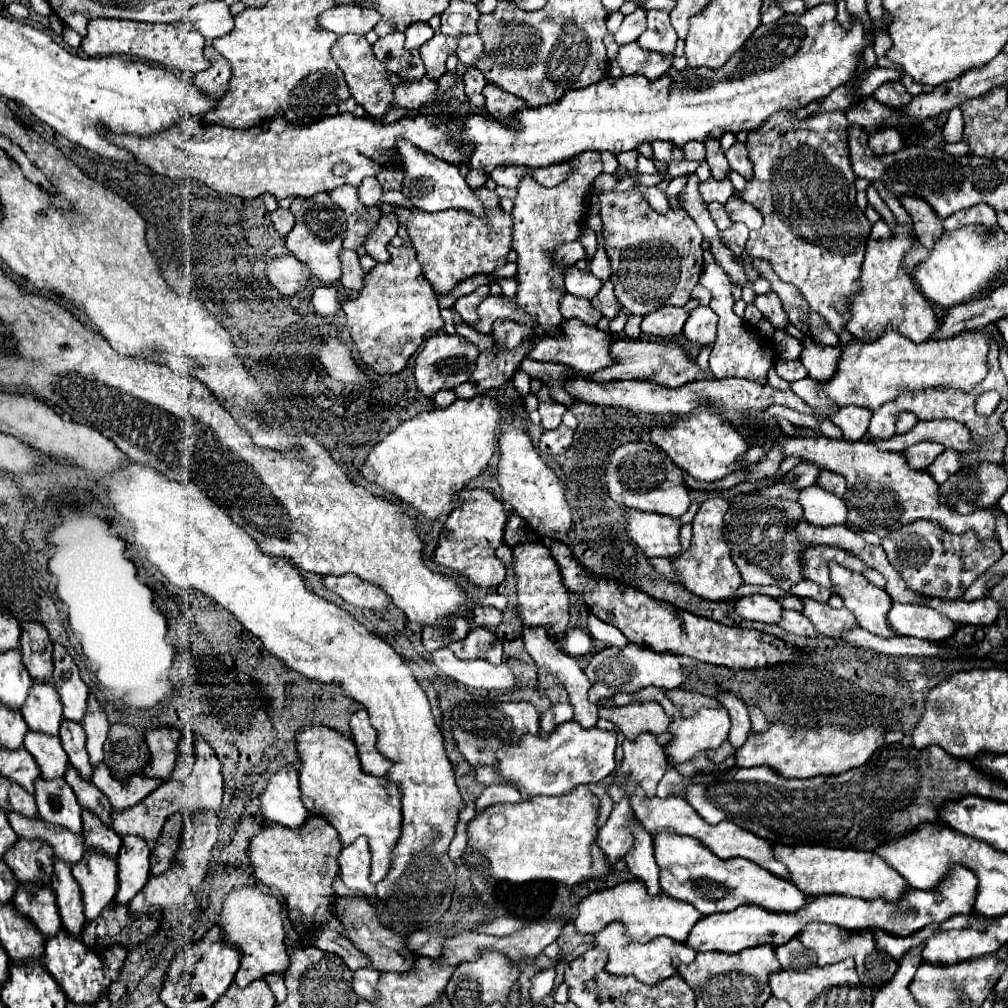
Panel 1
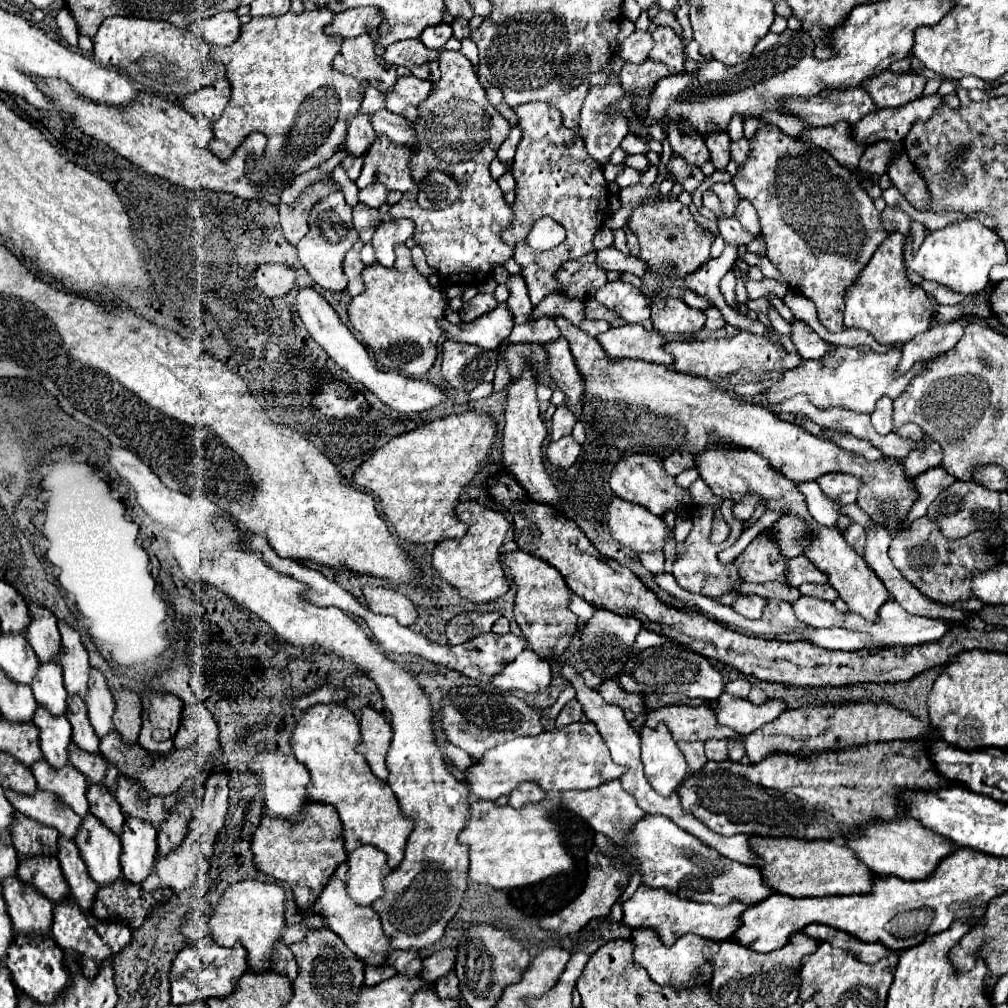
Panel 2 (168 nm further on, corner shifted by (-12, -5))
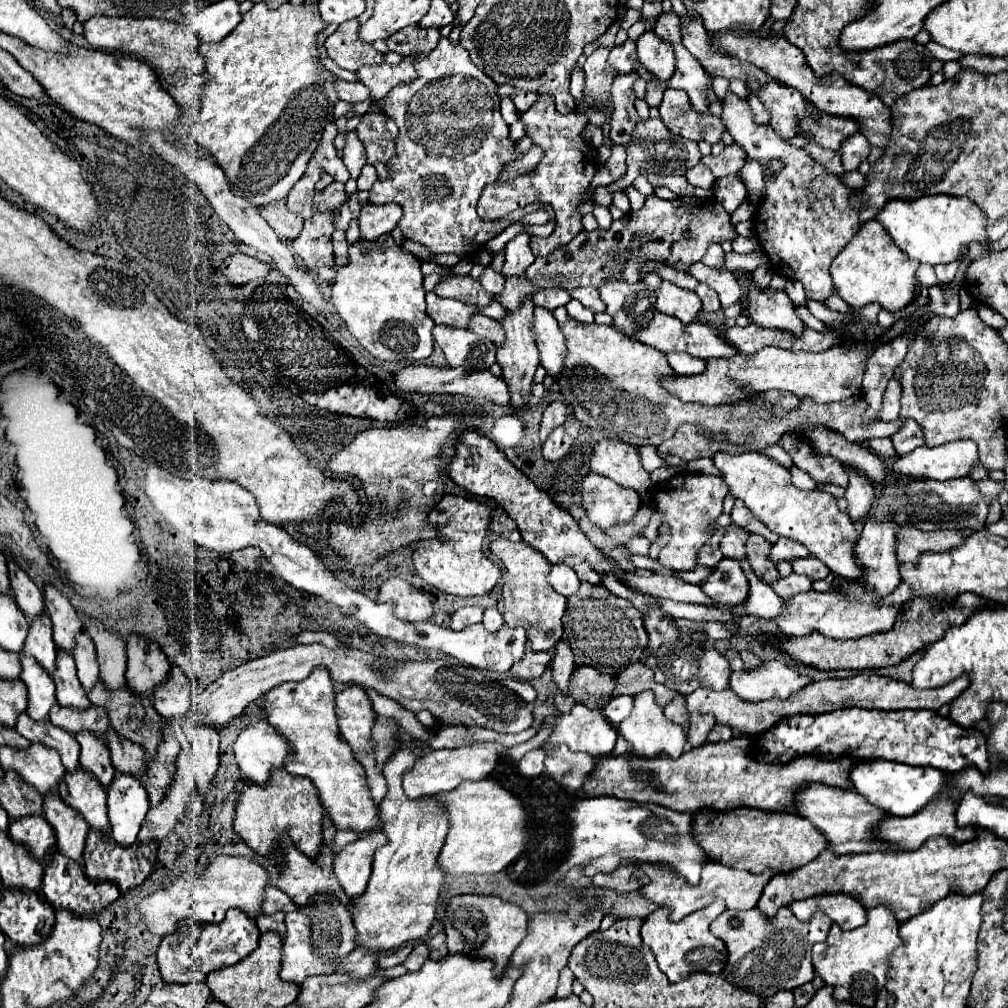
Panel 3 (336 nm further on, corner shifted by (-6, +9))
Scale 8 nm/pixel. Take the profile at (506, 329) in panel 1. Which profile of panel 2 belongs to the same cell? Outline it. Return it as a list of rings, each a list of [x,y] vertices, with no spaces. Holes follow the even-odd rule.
[[[510,276],[510,280],[506,282],[508,290],[510,290],[510,298],[508,298],[508,310],[512,314],[514,324],[524,324],[532,320],[532,308],[530,308],[530,298],[528,298],[528,290],[526,284],[522,280],[522,276]]]

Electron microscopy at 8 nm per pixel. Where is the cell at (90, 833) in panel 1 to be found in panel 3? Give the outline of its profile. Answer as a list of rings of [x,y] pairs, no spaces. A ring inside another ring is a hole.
[[[74,734],[80,744],[80,766],[92,772],[102,786],[108,786],[116,774],[112,762],[110,762],[110,750],[104,742],[98,742],[94,734]]]

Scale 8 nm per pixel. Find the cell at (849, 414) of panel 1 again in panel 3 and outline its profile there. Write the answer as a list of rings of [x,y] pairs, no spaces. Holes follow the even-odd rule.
[[[890,380],[888,382],[888,388],[884,392],[884,408],[880,412],[880,420],[884,422],[890,422],[890,420],[896,420],[898,414],[900,414],[900,398],[902,398],[902,386],[898,380]]]

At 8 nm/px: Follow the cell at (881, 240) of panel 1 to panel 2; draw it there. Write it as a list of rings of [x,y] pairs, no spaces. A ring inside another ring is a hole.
[[[900,232],[888,234],[862,270],[858,282],[850,286],[844,296],[844,326],[870,332],[878,344],[904,344],[916,334],[926,332],[934,322],[934,304],[918,284],[906,278],[902,252],[904,236]]]

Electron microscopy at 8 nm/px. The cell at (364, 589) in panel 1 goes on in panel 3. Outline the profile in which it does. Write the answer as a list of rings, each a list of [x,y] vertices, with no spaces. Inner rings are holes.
[[[390,578],[382,584],[378,602],[392,604],[394,616],[404,622],[428,622],[434,614],[430,596],[400,578]]]

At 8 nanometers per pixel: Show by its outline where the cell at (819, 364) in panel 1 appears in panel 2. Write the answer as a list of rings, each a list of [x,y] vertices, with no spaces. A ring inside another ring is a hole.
[[[804,320],[792,322],[792,342],[804,360],[822,360],[832,350],[832,344],[824,342]]]

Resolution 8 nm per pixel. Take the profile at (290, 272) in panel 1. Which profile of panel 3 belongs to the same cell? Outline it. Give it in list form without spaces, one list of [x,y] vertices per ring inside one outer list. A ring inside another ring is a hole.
[[[236,252],[224,260],[220,270],[230,280],[230,284],[246,284],[250,280],[264,278],[270,272],[270,266],[256,260],[256,258]]]

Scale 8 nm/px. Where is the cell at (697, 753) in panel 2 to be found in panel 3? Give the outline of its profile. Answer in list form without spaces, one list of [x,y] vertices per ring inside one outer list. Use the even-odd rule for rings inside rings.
[[[682,694],[674,696],[674,698],[672,698],[672,702],[664,706],[664,716],[666,716],[666,718],[670,718],[672,722],[676,722],[676,724],[680,724],[680,726],[688,728],[690,714],[688,714],[688,710],[686,710],[686,700],[684,700],[684,696],[682,696]]]

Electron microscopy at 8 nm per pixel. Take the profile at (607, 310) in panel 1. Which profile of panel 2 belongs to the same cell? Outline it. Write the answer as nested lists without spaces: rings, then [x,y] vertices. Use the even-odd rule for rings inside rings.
[[[594,298],[586,300],[586,318],[588,320],[606,320],[606,322],[614,322],[620,316],[616,316],[610,308],[604,308],[604,304],[598,304]]]

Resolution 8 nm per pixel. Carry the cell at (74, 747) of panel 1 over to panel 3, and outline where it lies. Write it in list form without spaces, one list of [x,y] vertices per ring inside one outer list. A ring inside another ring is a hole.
[[[58,650],[56,670],[54,670],[52,678],[56,684],[56,700],[60,706],[72,706],[72,708],[90,706],[86,690],[82,690],[82,684],[78,682],[72,654],[62,654],[62,650]]]

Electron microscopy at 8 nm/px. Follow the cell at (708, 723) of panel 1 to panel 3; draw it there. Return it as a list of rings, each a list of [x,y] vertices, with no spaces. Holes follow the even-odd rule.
[[[766,660],[754,670],[734,672],[730,688],[748,702],[760,702],[770,698],[786,700],[796,690],[802,690],[812,682],[810,676],[796,672],[784,660]]]

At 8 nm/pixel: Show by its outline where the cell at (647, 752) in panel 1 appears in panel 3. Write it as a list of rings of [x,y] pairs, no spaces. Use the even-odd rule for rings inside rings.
[[[644,690],[634,696],[634,708],[630,716],[618,724],[618,732],[622,734],[622,738],[626,738],[632,744],[634,754],[640,758],[654,758],[660,752],[666,752],[670,758],[678,758],[684,752],[684,744],[686,744],[684,728],[670,722],[662,714],[662,708],[654,702],[652,690]]]

